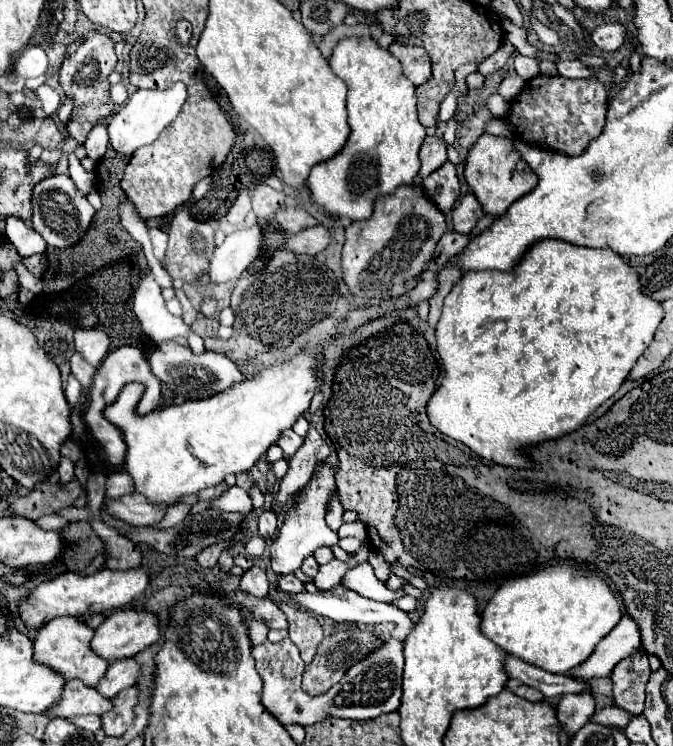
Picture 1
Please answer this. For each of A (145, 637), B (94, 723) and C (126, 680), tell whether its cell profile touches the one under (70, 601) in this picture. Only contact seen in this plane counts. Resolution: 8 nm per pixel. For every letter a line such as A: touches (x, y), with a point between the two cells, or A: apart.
A: touches (118, 609)
B: apart
C: apart

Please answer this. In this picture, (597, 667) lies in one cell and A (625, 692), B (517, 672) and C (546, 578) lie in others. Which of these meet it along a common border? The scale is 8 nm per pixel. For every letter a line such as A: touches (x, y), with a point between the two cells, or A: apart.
A: touches (622, 659)
B: touches (574, 677)
C: touches (594, 647)

